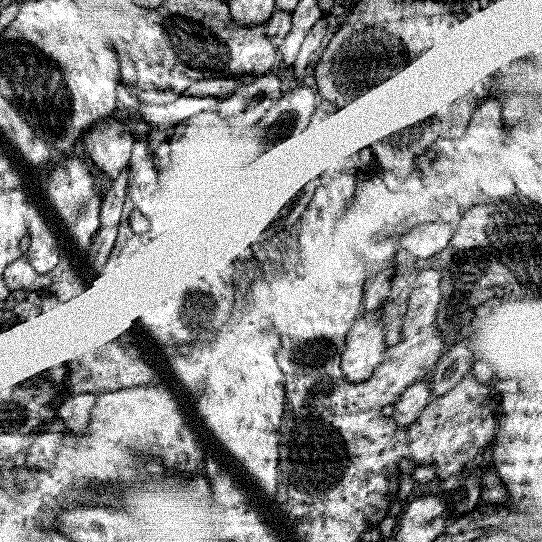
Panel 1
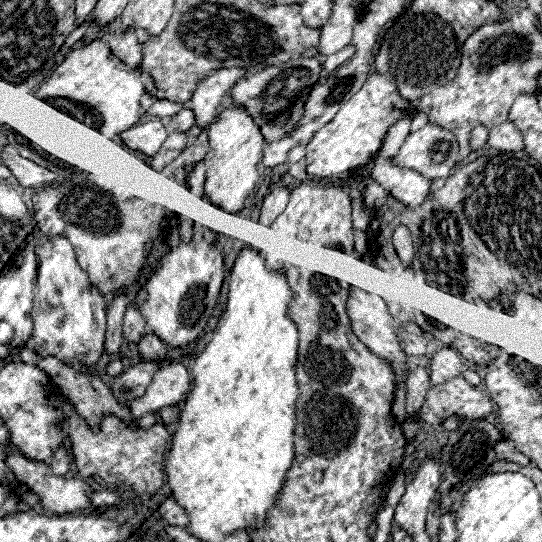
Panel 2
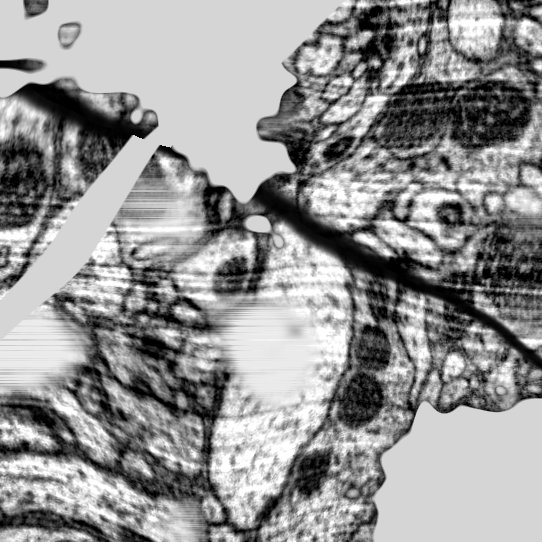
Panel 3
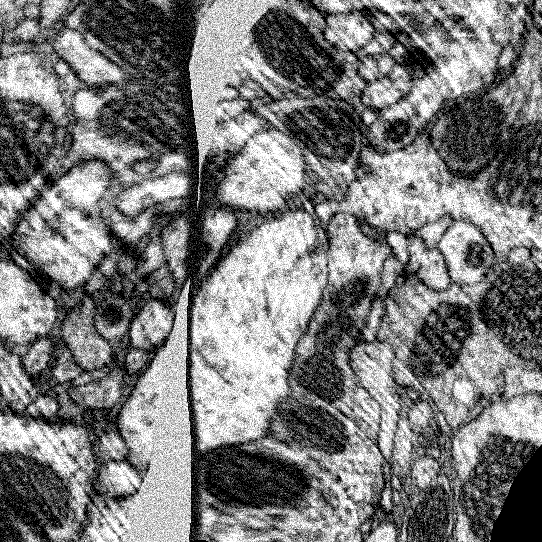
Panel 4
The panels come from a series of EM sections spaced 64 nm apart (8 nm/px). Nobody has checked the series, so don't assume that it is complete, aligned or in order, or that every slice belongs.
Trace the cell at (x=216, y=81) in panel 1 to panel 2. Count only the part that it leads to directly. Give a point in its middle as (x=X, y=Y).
(x=207, y=99)

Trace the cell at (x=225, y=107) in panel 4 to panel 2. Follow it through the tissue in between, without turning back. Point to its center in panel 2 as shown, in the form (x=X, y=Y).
(x=176, y=143)

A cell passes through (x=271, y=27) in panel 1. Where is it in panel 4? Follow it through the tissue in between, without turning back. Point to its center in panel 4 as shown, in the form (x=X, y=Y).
(x=375, y=67)

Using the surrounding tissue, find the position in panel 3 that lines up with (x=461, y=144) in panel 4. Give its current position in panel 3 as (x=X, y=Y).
(x=409, y=127)

